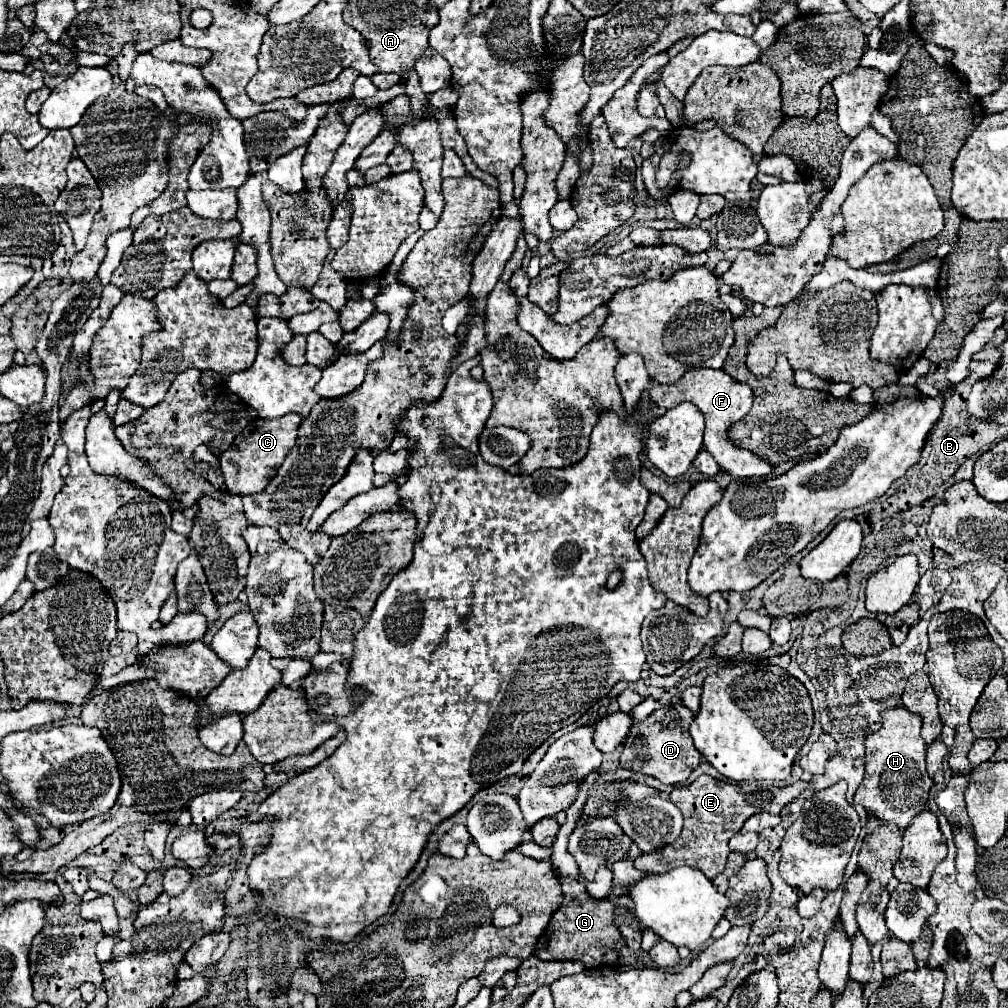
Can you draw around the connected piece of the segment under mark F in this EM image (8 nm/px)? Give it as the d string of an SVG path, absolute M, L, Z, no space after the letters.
M692 368L678 382L674 382L674 384L656 384L654 388L650 388L648 394L650 394L650 400L656 406L662 406L662 408L674 408L680 402L692 402L702 412L702 416L706 420L704 448L716 458L720 468L724 468L730 476L740 480L740 478L752 478L752 476L766 476L766 474L772 472L772 466L768 462L764 462L762 458L758 458L756 454L752 454L748 450L736 448L726 436L730 424L734 424L742 416L746 416L750 406L752 406L752 390L750 390L750 386L732 380L722 370Z

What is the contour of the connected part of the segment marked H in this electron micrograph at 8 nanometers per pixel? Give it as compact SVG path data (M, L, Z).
M904 706L882 710L882 728L866 736L866 774L860 788L854 794L854 802L876 814L884 822L894 822L898 828L906 828L912 818L926 810L932 778L926 772L926 742L920 736L922 718L906 710Z

